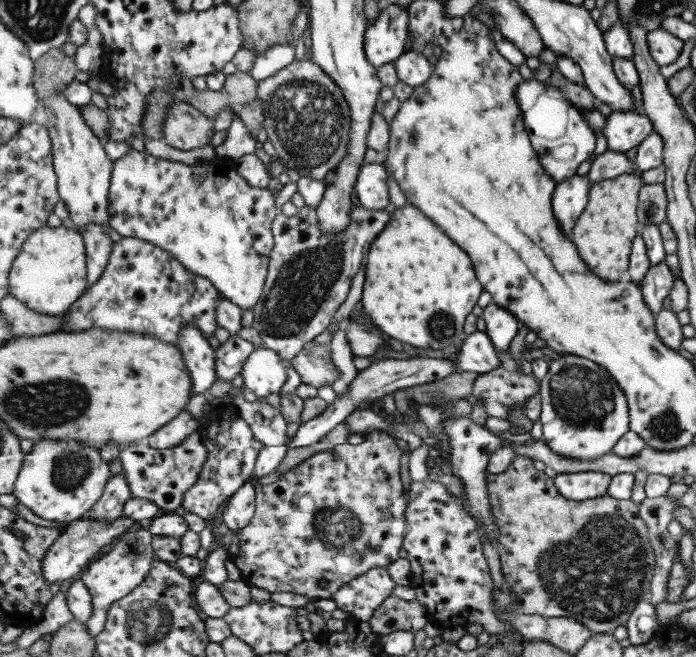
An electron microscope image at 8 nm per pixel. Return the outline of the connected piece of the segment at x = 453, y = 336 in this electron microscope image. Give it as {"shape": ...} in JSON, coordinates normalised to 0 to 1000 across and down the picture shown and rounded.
{"shape":[[[585,309],[565,318],[562,335],[549,356],[533,374],[527,396],[527,426],[522,447],[524,478],[530,478],[536,493],[542,493],[545,502],[556,508],[556,514],[570,516],[582,528],[634,533],[664,521],[671,511],[667,502],[671,484],[685,464],[691,444],[698,441],[680,408],[675,385],[659,377],[628,339],[619,338],[618,330],[611,329],[606,318],[593,311]]]}

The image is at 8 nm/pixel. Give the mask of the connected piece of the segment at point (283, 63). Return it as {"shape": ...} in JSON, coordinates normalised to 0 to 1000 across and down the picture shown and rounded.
{"shape":[[[418,65],[401,67],[401,70],[386,73],[384,79],[374,81],[369,85],[359,113],[366,122],[381,122],[424,93],[424,85],[427,85],[424,68],[418,68]]]}

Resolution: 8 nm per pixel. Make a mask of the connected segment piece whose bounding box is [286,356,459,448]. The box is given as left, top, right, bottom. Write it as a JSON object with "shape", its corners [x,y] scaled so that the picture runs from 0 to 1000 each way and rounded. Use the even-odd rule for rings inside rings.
{"shape":[[[593,543],[588,546],[547,546],[533,553],[526,562],[517,565],[511,575],[501,584],[501,594],[494,601],[483,604],[483,612],[473,618],[471,624],[461,633],[455,633],[444,642],[434,642],[427,658],[411,676],[414,682],[430,682],[447,679],[461,673],[487,644],[497,641],[501,630],[506,630],[519,615],[534,613],[549,607],[553,600],[565,600],[568,594],[592,589],[601,584],[611,584],[625,578],[648,572],[659,566],[657,551],[651,545],[618,545]]]}

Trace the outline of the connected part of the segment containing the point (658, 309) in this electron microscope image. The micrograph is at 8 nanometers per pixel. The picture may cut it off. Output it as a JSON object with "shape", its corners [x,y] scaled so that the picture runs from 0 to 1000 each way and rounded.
{"shape":[[[950,399],[944,405],[935,405],[932,416],[925,422],[921,438],[934,472],[947,479],[955,469],[955,454],[960,454],[967,441],[971,422],[968,420],[961,399]]]}

